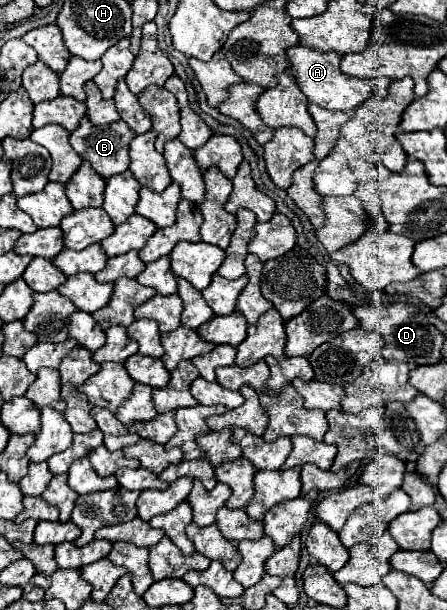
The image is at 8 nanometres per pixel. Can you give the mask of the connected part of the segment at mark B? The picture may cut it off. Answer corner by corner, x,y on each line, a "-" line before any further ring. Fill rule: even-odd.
81,118
79,128
71,134
71,146
101,178
109,178
129,168
129,144
133,138
135,132
123,120
95,126

